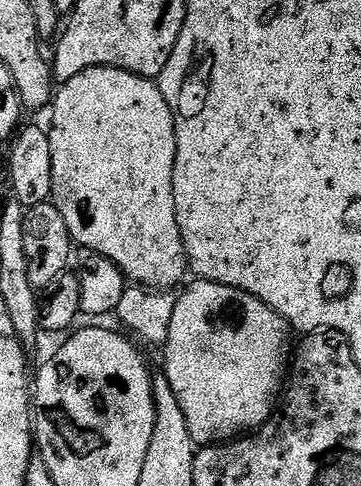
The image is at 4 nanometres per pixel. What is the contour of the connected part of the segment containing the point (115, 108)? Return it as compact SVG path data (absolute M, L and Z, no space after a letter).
M95 65L84 69L75 79L64 82L56 90L55 106L57 105L57 125L61 128L61 141L65 144L65 157L69 160L69 189L75 200L81 204L85 212L85 225L93 237L98 237L106 245L108 254L114 260L121 262L134 282L145 287L173 287L185 277L187 269L187 254L185 251L185 237L181 233L181 224L177 218L177 188L175 187L175 167L177 166L177 118L175 110L167 96L166 90L156 80L142 75L134 70L116 65Z

